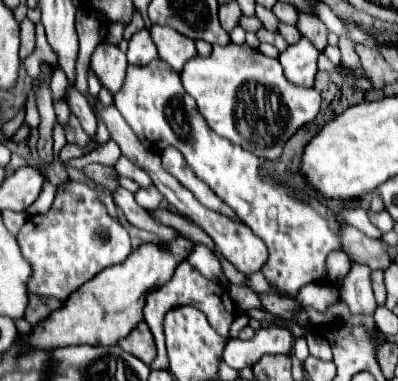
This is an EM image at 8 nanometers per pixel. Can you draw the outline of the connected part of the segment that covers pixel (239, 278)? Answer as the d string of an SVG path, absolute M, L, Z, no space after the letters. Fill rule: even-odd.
M221 258L221 262L223 262L223 272L225 272L229 282L233 282L237 286L247 286L247 276L245 274L237 272L235 266L229 266L229 262L225 262L225 258Z

